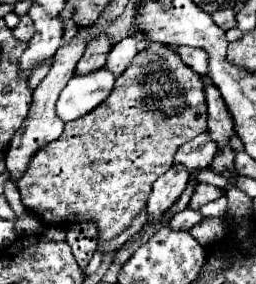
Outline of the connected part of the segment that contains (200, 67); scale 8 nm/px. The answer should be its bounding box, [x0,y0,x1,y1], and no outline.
[177,47,209,77]

